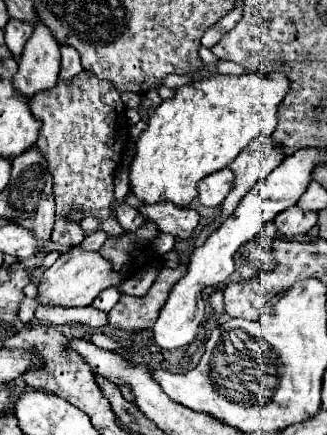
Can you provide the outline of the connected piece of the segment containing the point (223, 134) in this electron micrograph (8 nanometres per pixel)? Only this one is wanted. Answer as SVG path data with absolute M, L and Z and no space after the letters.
M284 74L262 78L244 76L208 76L176 90L174 98L164 100L148 118L148 128L136 142L136 156L130 164L130 192L142 204L172 202L188 206L196 198L196 184L212 172L230 164L256 136L272 136L276 128L276 110L288 92L290 82Z

